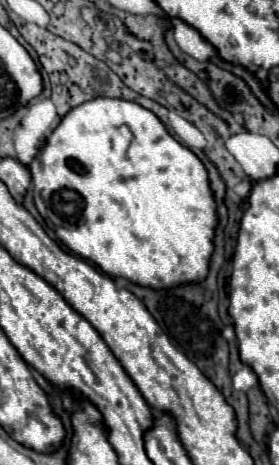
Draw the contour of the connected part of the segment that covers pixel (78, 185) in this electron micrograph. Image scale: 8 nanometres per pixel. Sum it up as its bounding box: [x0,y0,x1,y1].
[29,98,217,290]

